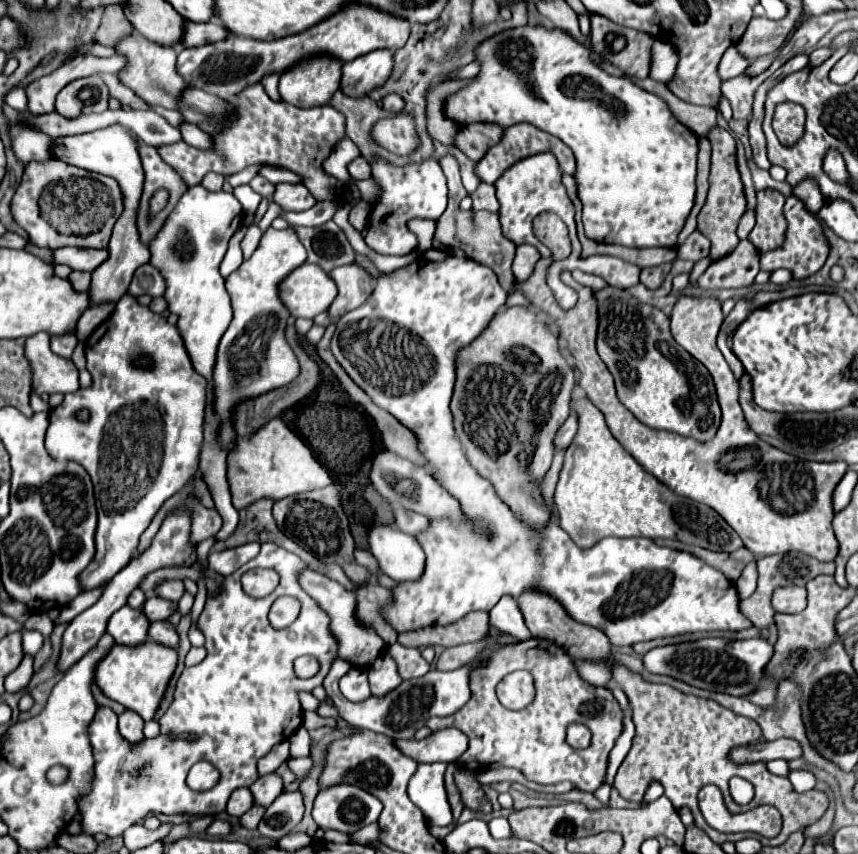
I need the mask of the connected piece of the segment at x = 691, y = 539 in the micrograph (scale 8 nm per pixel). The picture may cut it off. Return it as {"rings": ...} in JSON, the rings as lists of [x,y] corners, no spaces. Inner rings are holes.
{"rings":[[[574,399],[572,411],[578,415],[578,431],[564,453],[564,465],[554,493],[560,513],[560,527],[572,541],[588,549],[604,537],[666,537],[710,551],[736,551],[742,547],[738,533],[710,507],[674,497],[658,479],[644,471],[634,457],[610,435],[604,415],[588,401]]]}

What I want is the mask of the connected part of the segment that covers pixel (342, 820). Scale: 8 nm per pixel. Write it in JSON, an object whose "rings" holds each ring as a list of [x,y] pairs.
{"rings":[[[334,785],[318,793],[312,817],[322,829],[354,833],[364,825],[376,823],[382,803],[354,785]]]}

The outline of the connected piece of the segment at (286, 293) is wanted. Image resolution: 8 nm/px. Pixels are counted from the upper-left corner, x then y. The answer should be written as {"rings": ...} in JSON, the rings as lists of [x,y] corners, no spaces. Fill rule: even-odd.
{"rings":[[[302,263],[280,281],[278,297],[292,317],[312,319],[334,301],[336,285],[318,265]]]}

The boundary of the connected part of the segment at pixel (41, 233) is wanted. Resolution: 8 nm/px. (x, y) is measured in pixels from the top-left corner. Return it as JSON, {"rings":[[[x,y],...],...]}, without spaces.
{"rings":[[[58,159],[44,163],[30,163],[24,169],[10,211],[14,221],[28,233],[28,239],[38,247],[58,249],[66,245],[76,247],[106,247],[112,227],[122,213],[122,193],[118,183],[110,177],[94,175],[78,167],[66,167]]]}

